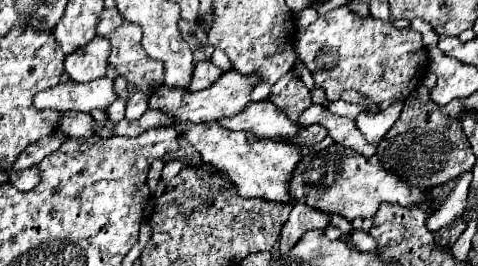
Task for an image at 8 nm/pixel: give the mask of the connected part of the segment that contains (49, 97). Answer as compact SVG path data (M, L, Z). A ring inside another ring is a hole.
M108 77L94 79L90 83L66 81L52 89L40 91L34 95L36 109L56 109L56 111L80 111L90 113L94 109L106 111L114 103L118 93L114 91L114 81Z

